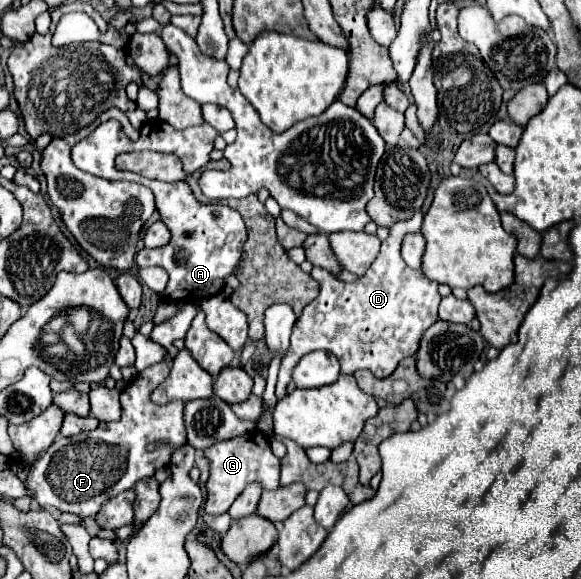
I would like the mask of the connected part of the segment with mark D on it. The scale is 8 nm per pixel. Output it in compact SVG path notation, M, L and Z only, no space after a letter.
M421 212L405 222L393 224L389 238L381 242L381 252L369 270L353 284L341 282L327 270L313 268L311 276L321 284L319 296L305 306L301 318L297 320L291 346L281 360L279 378L275 386L277 402L285 398L287 384L291 382L291 372L297 362L315 350L327 350L337 356L341 364L341 374L353 374L361 368L371 370L377 378L387 378L393 374L397 364L417 354L421 336L433 322L437 322L437 306L441 296L437 292L437 282L429 280L423 270L411 270L401 258L401 242L409 232L419 232Z

